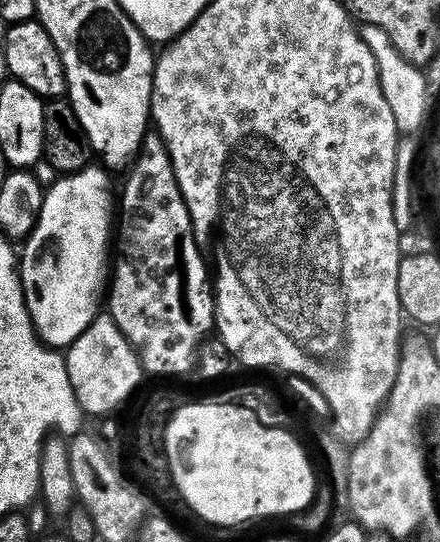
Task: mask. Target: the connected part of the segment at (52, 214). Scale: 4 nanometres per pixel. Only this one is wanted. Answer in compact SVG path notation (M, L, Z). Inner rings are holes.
M88 164L73 174L56 177L52 186L46 187L39 219L21 246L18 259L19 278L23 282L23 299L39 341L52 348L70 346L100 313L101 299L109 286L109 251L113 246L113 198L111 178L102 165Z

